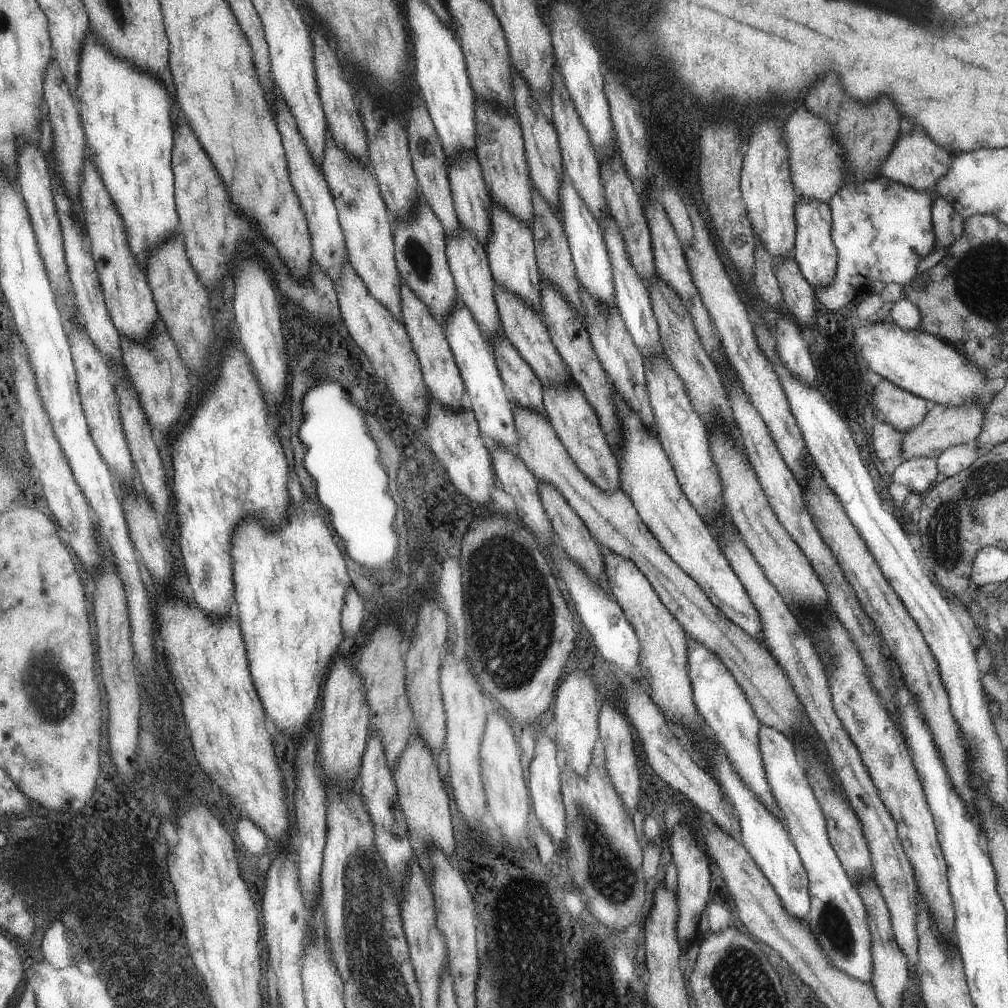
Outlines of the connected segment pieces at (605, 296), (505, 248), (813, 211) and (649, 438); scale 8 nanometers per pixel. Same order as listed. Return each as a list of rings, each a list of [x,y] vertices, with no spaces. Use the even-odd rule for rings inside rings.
[[[565,176],[560,186],[560,212],[558,216],[566,231],[573,256],[578,280],[584,290],[606,308],[618,307],[615,293],[615,270],[612,270],[611,254],[608,254],[607,242],[604,242],[603,230],[596,216],[588,210],[587,203],[580,198],[576,186]]]
[[[492,200],[492,230],[486,242],[487,255],[490,259],[491,271],[496,282],[502,288],[514,292],[520,300],[530,304],[534,312],[542,313],[542,274],[539,271],[538,259],[535,255],[535,237],[530,226],[514,218],[508,210],[502,210],[496,200]]]
[[[802,200],[796,208],[796,222],[799,230],[796,232],[795,246],[792,258],[798,263],[802,276],[814,288],[826,288],[836,277],[839,266],[839,250],[832,242],[832,213],[830,203],[820,200]]]
[[[615,394],[615,401],[623,422],[625,438],[619,454],[616,455],[621,470],[623,492],[631,498],[639,516],[650,528],[652,535],[662,544],[663,550],[699,584],[708,599],[731,622],[762,643],[763,622],[760,622],[760,613],[748,596],[743,582],[731,567],[719,539],[684,494],[667,452],[663,450],[656,434],[650,433],[643,426],[639,416],[629,410],[619,395]]]

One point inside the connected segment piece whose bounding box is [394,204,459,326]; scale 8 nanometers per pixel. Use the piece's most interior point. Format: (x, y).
(420, 243)

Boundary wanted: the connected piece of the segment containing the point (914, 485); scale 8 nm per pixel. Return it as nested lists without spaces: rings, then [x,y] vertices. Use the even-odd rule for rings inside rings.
[[[918,457],[902,462],[891,476],[893,482],[906,486],[909,492],[921,493],[934,484],[938,473],[937,458]]]

